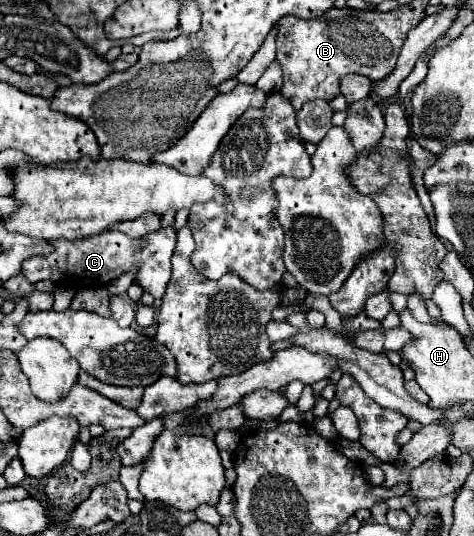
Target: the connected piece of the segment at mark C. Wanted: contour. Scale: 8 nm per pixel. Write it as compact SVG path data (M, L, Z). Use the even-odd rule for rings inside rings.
M161 227L157 231L151 231L139 239L131 239L129 235L121 235L121 231L105 231L103 235L95 235L91 239L57 239L51 245L55 251L47 257L31 257L23 262L23 275L31 281L53 281L63 287L71 289L85 289L85 287L99 287L107 285L113 279L125 275L131 271L131 267L139 267L135 273L135 281L139 287L153 297L161 299L167 287L167 281L171 279L171 255L175 249L177 235L171 227ZM145 243L145 247L141 247Z

